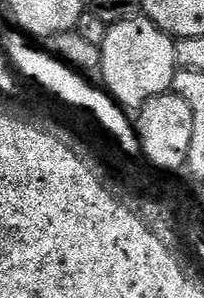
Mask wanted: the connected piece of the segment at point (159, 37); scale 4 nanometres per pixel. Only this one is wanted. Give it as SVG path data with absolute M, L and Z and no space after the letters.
M139 17L109 24L101 48L101 82L114 102L123 108L140 108L152 97L170 91L174 72L180 67L175 40L165 31L161 31L150 19Z

